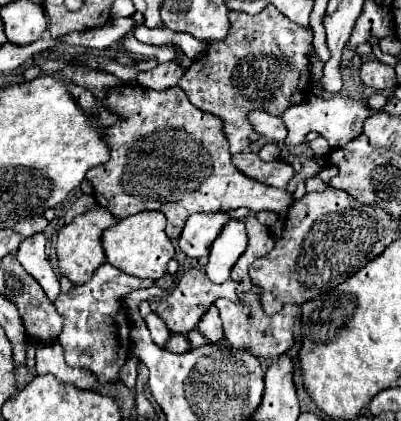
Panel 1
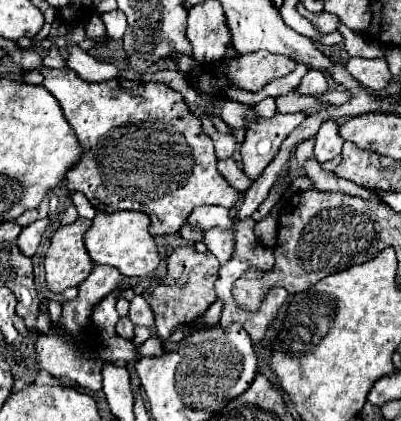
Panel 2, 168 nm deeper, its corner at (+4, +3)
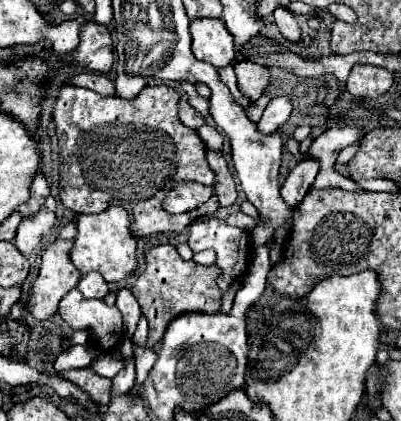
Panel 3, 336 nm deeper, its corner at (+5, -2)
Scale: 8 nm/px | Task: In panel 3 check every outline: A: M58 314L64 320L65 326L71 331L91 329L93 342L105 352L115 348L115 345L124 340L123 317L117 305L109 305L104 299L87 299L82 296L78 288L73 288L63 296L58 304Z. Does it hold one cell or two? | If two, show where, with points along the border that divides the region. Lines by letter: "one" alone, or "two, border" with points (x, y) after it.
A: one

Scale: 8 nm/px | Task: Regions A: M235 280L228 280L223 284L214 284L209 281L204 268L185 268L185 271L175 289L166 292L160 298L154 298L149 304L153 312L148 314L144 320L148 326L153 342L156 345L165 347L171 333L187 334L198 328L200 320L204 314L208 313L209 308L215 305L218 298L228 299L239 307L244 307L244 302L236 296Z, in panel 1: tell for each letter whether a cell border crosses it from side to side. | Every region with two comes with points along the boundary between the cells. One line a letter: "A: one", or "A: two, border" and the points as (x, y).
A: two, border (153, 310), (165, 323), (170, 333)

